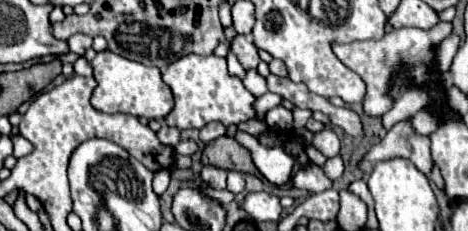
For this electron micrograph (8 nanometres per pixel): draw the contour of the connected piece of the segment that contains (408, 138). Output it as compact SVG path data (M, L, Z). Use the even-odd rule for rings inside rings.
M411 118L397 122L387 136L375 144L369 154L367 160L369 162L381 162L381 160L389 160L389 158L407 158L411 160L423 174L429 176L431 172L431 152L429 152L429 138L427 136L419 136L413 126L411 126Z

